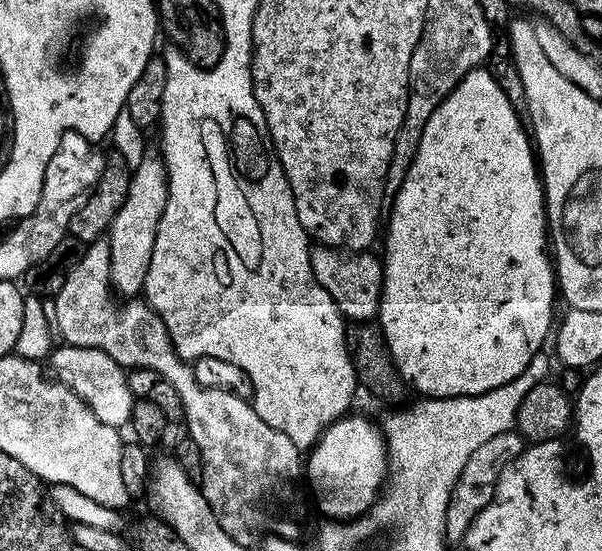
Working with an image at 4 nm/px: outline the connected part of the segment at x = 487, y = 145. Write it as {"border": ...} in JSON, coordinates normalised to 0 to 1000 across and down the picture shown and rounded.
{"border":[[[781,123],[781,125],[776,125],[776,129],[774,129],[774,134],[772,134],[772,136],[769,136],[769,138],[767,138],[767,142],[766,142],[766,143],[762,143],[762,147],[761,147],[761,149],[759,149],[759,151],[757,151],[757,154],[756,154],[756,158],[754,158],[754,162],[752,162],[752,163],[749,163],[749,165],[748,165],[748,171],[746,171],[746,174],[744,174],[744,176],[741,176],[741,180],[738,180],[738,181],[736,181],[736,185],[734,185],[734,187],[731,187],[731,189],[729,189],[729,191],[728,191],[728,194],[726,194],[726,196],[724,196],[724,203],[718,203],[718,211],[711,211],[711,225],[704,225],[704,240],[703,240],[703,241],[701,241],[701,245],[699,245],[699,247],[698,247],[698,261],[696,261],[696,263],[694,263],[694,274],[693,274],[693,276],[691,276],[691,283],[689,283],[689,285],[688,285],[688,289],[686,289],[686,290],[684,290],[684,298],[683,298],[683,299],[681,299],[681,303],[679,303],[679,305],[678,305],[678,312],[676,312],[676,314],[674,314],[674,318],[673,318],[673,319],[671,319],[671,327],[669,327],[669,328],[668,328],[668,332],[666,332],[666,334],[664,334],[664,341],[663,341],[663,343],[661,343],[661,348],[659,348],[659,352],[656,352],[656,354],[653,354],[653,359],[651,359],[651,367],[654,367],[654,376],[651,376],[651,377],[650,377],[650,381],[648,381],[648,376],[646,376],[646,381],[645,381],[645,401],[643,401],[643,403],[641,403],[641,405],[640,405],[640,410],[638,410],[638,432],[640,432],[640,425],[641,425],[641,463],[638,463],[638,465],[636,465],[636,463],[633,463],[633,468],[631,468],[631,474],[633,474],[633,479],[635,479],[635,541],[633,541],[633,543],[631,543],[631,546],[628,546],[628,574],[626,574],[626,579],[625,579],[625,592],[626,592],[626,590],[628,590],[628,592],[630,592],[630,593],[628,593],[628,592],[626,592],[626,597],[628,597],[628,599],[630,599],[630,601],[631,601],[631,612],[633,612],[633,615],[635,615],[635,619],[636,619],[636,623],[638,623],[638,626],[640,626],[640,630],[641,630],[641,633],[643,633],[643,635],[646,635],[646,637],[648,637],[648,652],[651,652],[651,655],[653,655],[653,657],[654,657],[654,668],[656,668],[656,672],[659,672],[659,673],[661,673],[661,684],[663,684],[663,686],[666,686],[666,688],[668,688],[668,691],[669,691],[669,695],[673,695],[673,699],[674,699],[674,701],[676,701],[676,702],[679,702],[679,706],[681,706],[681,701],[683,701],[683,704],[684,704],[684,706],[688,706],[688,708],[696,708],[696,711],[698,711],[698,713],[696,713],[696,717],[701,717],[701,719],[706,719],[706,721],[709,721],[709,722],[744,722],[744,721],[777,721],[777,719],[779,719],[779,717],[781,717],[781,715],[804,715],[804,713],[807,713],[807,711],[811,711],[811,710],[812,710],[812,708],[817,708],[817,706],[824,706],[824,704],[831,704],[831,702],[832,702],[832,701],[834,701],[834,699],[842,699],[842,697],[846,697],[846,695],[847,695],[847,693],[850,693],[850,691],[857,691],[857,688],[859,688],[859,686],[860,686],[860,684],[864,684],[864,682],[865,682],[865,679],[872,679],[872,675],[874,675],[874,673],[879,673],[879,672],[880,672],[880,670],[882,670],[882,664],[884,664],[884,662],[880,662],[880,655],[884,655],[884,653],[885,653],[885,650],[887,650],[887,641],[890,641],[890,639],[892,639],[892,635],[894,635],[894,633],[897,633],[897,632],[899,632],[899,628],[900,628],[900,626],[904,626],[904,624],[905,624],[905,621],[907,621],[907,626],[909,626],[909,621],[910,621],[910,615],[912,615],[912,613],[914,613],[914,612],[915,612],[915,606],[917,606],[917,586],[919,586],[919,584],[920,584],[920,583],[922,583],[922,577],[924,577],[924,568],[922,568],[922,570],[920,570],[920,534],[922,534],[922,541],[924,541],[924,492],[922,492],[922,486],[920,486],[920,479],[919,479],[919,474],[917,474],[917,461],[915,461],[915,456],[914,456],[914,454],[912,454],[912,452],[910,452],[910,405],[909,405],[909,401],[907,401],[907,354],[905,354],[905,352],[902,352],[902,350],[900,350],[900,319],[899,319],[899,314],[897,314],[897,296],[895,296],[895,292],[894,292],[894,289],[892,289],[892,285],[890,285],[890,272],[889,272],[889,267],[887,267],[887,265],[885,265],[885,263],[884,263],[884,250],[882,250],[882,245],[880,245],[880,243],[879,243],[879,241],[877,241],[877,236],[875,236],[875,230],[874,230],[874,236],[872,236],[872,232],[870,232],[870,230],[867,230],[867,229],[870,229],[870,221],[869,221],[869,216],[865,216],[865,214],[862,214],[862,211],[860,211],[860,207],[859,207],[859,205],[857,205],[857,201],[854,201],[854,200],[852,200],[852,196],[850,196],[850,189],[847,189],[847,187],[846,187],[846,185],[844,185],[844,176],[841,176],[841,172],[839,172],[839,171],[837,171],[837,167],[836,167],[836,165],[834,165],[834,163],[832,163],[832,156],[831,156],[831,152],[829,152],[829,151],[827,151],[827,143],[826,143],[826,140],[822,140],[822,136],[821,136],[821,134],[819,134],[819,132],[816,132],[816,131],[814,131],[814,134],[812,134],[812,131],[811,131],[811,129],[807,129],[807,127],[791,127],[791,123]]]}

